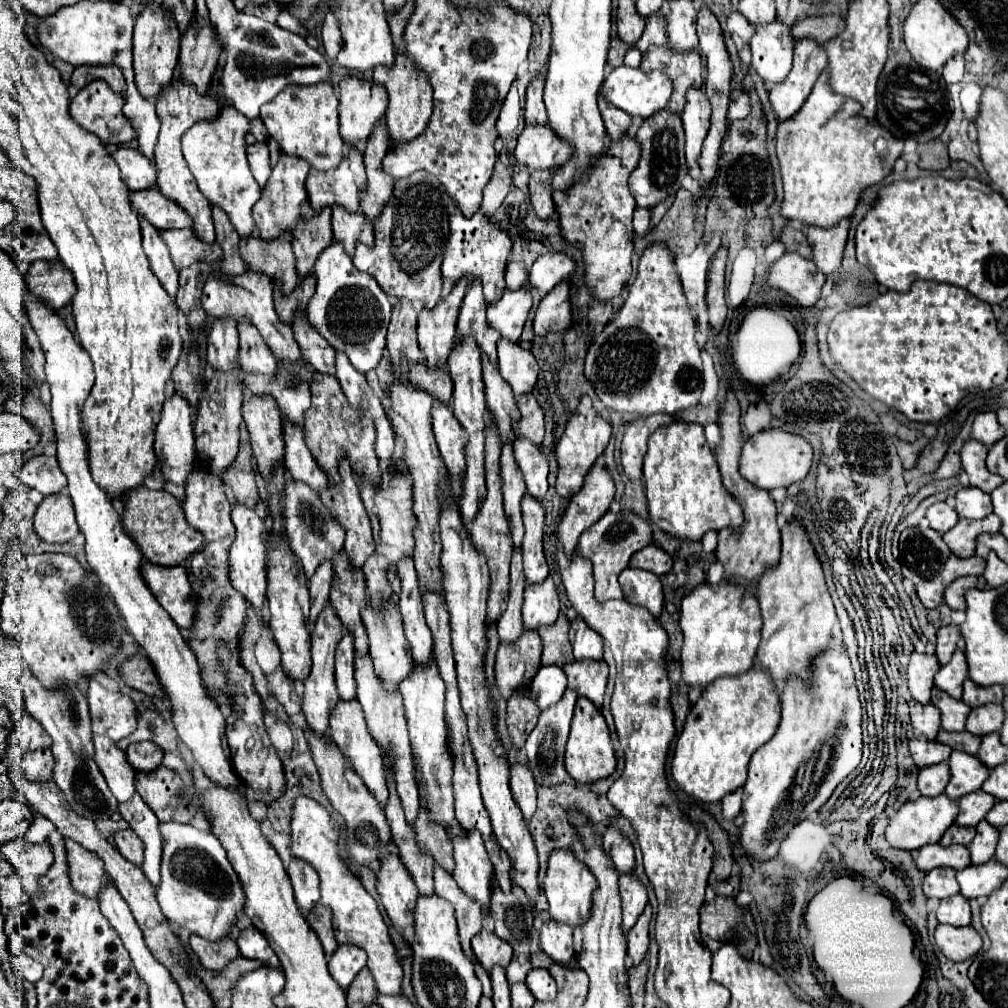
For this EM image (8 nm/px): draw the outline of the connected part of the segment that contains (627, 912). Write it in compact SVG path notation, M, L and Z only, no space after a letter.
M624 873L620 877L620 895L622 895L622 929L630 931L634 921L638 921L644 905L648 903L646 887L636 877L636 873Z

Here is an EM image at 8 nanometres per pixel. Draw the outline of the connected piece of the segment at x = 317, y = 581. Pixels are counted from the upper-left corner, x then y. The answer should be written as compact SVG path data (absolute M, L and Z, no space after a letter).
M324 561L316 573L310 577L310 603L312 603L312 609L310 609L310 621L316 621L318 613L324 609L326 601L328 601L328 595L330 595L330 585L332 585L332 565L330 561Z

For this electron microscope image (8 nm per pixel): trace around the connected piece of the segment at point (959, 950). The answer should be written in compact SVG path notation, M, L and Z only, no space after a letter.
M938 925L934 939L940 951L952 961L966 961L968 957L982 949L982 937L976 933L972 925L966 927Z

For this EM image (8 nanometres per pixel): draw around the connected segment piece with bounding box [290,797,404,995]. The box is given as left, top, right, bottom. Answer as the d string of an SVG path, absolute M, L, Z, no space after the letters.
M298 797L292 811L292 839L294 845L290 847L290 855L308 861L320 875L320 891L322 891L320 901L334 913L332 923L338 943L352 943L368 953L368 963L376 979L378 993L400 995L404 973L400 959L396 955L396 947L388 935L388 927L376 901L368 895L360 879L348 869L348 865L338 855L340 825L330 817L330 813L320 803L308 797Z

